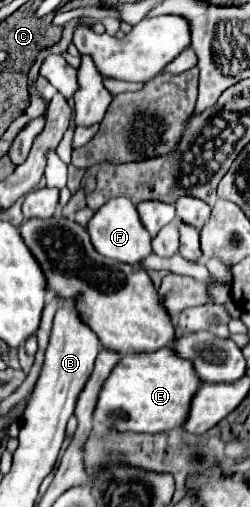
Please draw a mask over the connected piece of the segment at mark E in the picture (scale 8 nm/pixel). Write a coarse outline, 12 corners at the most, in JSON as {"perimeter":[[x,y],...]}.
{"perimeter":[[169,347],[127,353],[93,419],[115,431],[181,427],[201,381]]}

